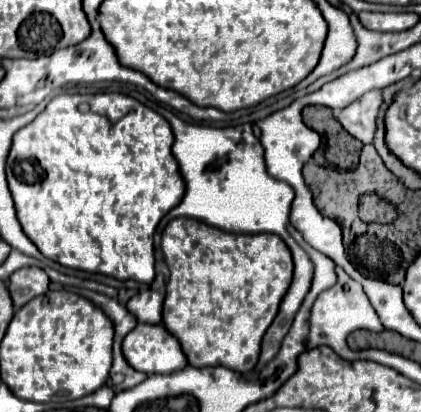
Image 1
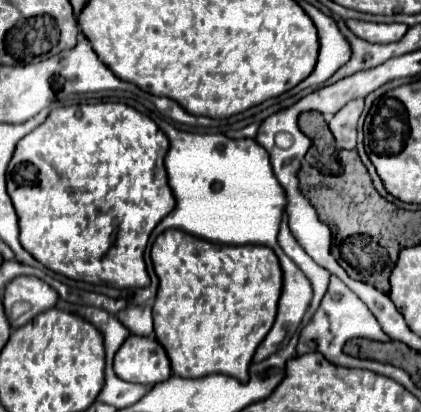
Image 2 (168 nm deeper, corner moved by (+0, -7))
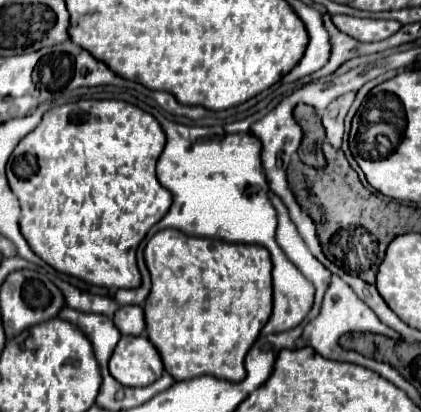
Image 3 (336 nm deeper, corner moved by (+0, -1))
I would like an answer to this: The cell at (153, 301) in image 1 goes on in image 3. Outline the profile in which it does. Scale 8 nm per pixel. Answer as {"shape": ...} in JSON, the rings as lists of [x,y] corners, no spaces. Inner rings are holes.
{"shape":[[[122,306],[112,320],[124,336],[140,336],[144,332],[144,312],[140,306]]]}

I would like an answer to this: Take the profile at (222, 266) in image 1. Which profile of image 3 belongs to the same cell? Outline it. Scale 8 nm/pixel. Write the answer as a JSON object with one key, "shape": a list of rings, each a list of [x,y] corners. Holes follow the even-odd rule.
{"shape":[[[168,228],[148,240],[144,260],[152,278],[150,304],[144,304],[146,336],[158,350],[164,370],[176,380],[190,380],[204,374],[228,382],[244,380],[244,356],[272,314],[270,252],[256,244],[228,244],[212,238],[186,236],[180,230]]]}

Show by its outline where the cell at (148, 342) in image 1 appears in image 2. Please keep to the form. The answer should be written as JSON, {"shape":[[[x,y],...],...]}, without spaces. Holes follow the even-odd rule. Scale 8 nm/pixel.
{"shape":[[[132,334],[114,356],[114,372],[126,382],[158,384],[172,376],[172,366],[156,338]]]}

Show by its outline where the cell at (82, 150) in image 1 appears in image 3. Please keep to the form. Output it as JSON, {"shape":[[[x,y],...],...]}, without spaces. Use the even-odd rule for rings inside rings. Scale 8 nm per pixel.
{"shape":[[[80,100],[56,106],[22,138],[8,160],[8,182],[20,202],[20,230],[30,248],[54,270],[102,288],[138,288],[136,248],[148,230],[164,218],[172,194],[156,178],[156,160],[166,136],[156,118],[120,100]]]}

